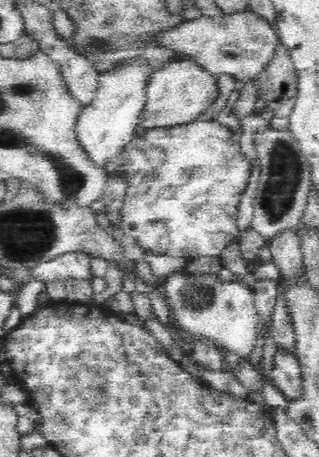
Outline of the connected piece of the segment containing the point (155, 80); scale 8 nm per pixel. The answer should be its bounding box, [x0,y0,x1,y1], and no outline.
[139,59,219,130]

